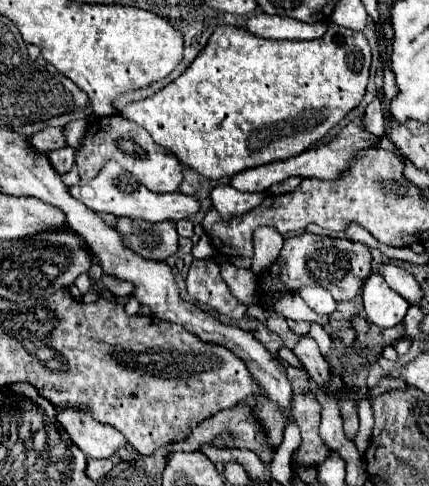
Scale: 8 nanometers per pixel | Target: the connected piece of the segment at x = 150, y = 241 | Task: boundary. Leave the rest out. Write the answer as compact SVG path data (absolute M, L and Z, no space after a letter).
M119 218L117 228L123 234L123 240L131 250L151 260L167 260L177 252L179 234L175 230L175 222L145 222L133 218Z

